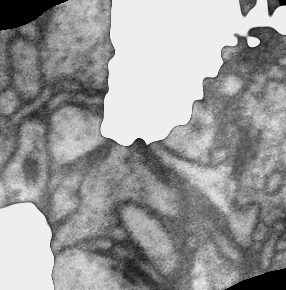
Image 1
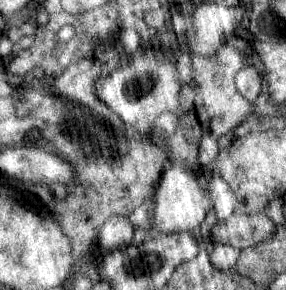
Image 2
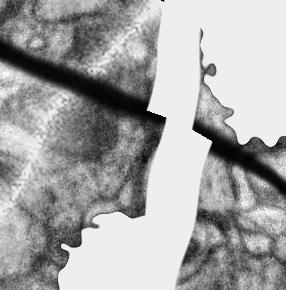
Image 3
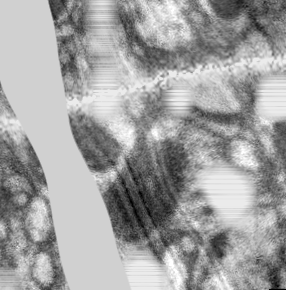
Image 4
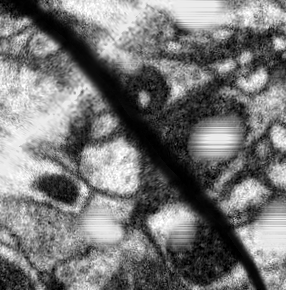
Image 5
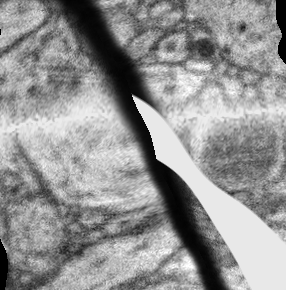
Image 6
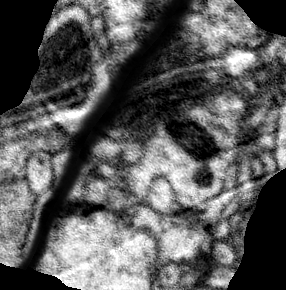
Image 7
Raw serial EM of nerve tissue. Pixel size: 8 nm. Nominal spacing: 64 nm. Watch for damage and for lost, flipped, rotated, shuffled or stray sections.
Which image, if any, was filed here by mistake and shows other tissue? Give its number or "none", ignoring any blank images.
6

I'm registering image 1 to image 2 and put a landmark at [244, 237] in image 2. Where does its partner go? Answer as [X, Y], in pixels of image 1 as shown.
[23, 78]

